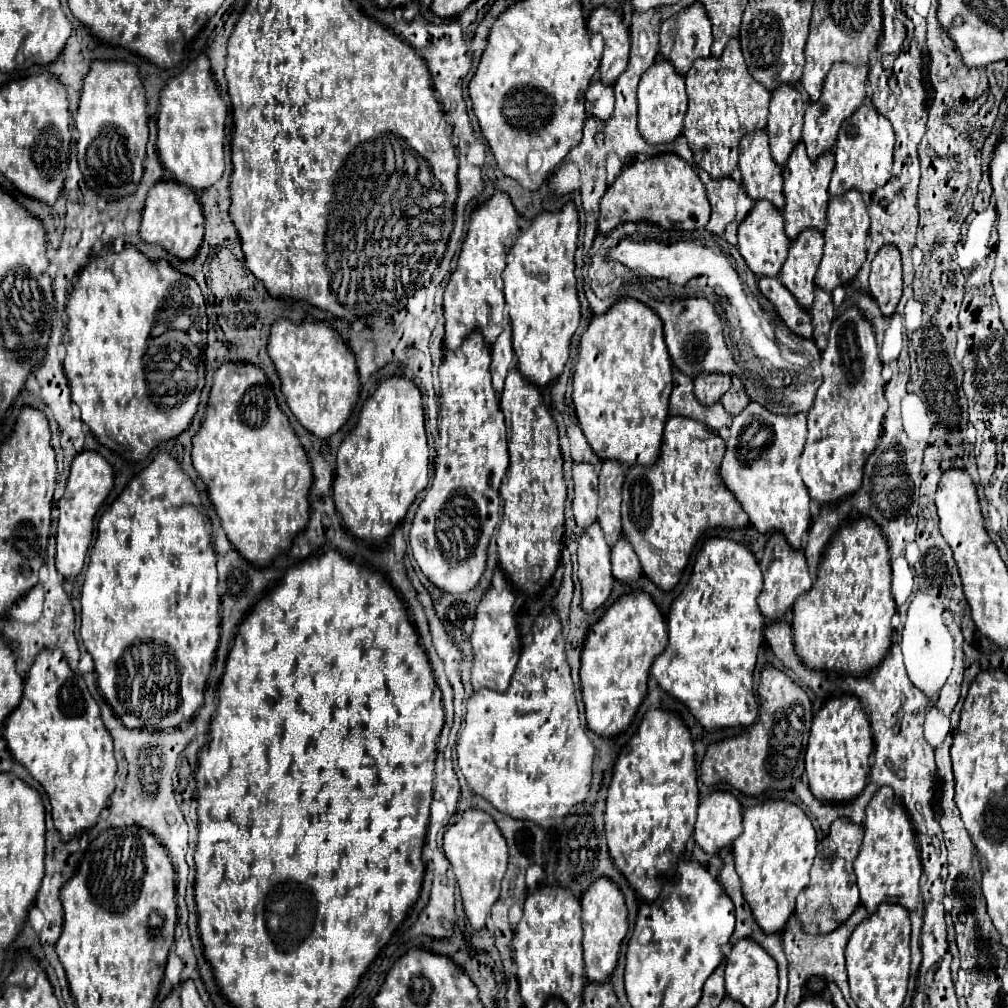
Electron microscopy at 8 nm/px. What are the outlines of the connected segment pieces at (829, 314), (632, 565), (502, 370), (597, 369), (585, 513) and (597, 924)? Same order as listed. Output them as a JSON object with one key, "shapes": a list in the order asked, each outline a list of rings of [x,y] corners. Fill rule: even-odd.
{"shapes":[[[[815,286],[815,300],[813,300],[813,306],[809,308],[809,314],[813,318],[813,340],[823,350],[827,346],[827,332],[829,332],[831,320],[835,318],[831,294]]],[[[621,536],[619,542],[615,542],[615,546],[611,548],[611,568],[613,576],[623,582],[631,582],[641,576],[639,558],[625,536]]],[[[505,324],[503,332],[491,346],[491,376],[493,376],[493,388],[497,394],[503,390],[505,376],[509,368],[513,366],[513,346],[511,346],[511,326]]],[[[623,298],[605,314],[591,318],[579,340],[573,406],[587,442],[601,460],[651,466],[661,452],[671,390],[671,358],[663,342],[663,324],[649,306]]],[[[573,464],[573,514],[581,528],[587,528],[597,518],[597,472],[591,464]]],[[[597,878],[589,888],[587,894],[581,898],[583,908],[583,956],[585,956],[585,974],[591,982],[607,982],[609,974],[617,966],[617,954],[621,940],[627,934],[627,908],[623,894],[611,878]]]]}

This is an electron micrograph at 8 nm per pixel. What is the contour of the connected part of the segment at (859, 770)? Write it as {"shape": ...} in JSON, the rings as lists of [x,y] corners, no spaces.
{"shape":[[[843,694],[829,698],[813,716],[809,744],[805,752],[805,770],[813,796],[825,802],[849,802],[857,798],[869,774],[869,754],[873,752],[873,734],[869,718],[857,696]]]}

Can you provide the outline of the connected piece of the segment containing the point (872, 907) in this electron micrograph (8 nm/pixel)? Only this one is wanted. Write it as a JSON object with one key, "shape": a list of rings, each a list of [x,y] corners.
{"shape":[[[881,786],[877,794],[871,798],[865,810],[863,830],[865,838],[861,844],[861,852],[855,860],[861,904],[867,906],[869,914],[875,914],[879,904],[883,902],[903,904],[907,910],[917,910],[921,904],[919,882],[923,874],[917,850],[917,838],[907,810],[895,800],[895,792],[889,786]]]}

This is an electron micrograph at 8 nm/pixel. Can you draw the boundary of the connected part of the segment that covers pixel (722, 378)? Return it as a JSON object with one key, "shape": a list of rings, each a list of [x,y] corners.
{"shape":[[[699,374],[695,378],[695,396],[703,404],[713,404],[729,390],[731,380],[727,374]]]}

